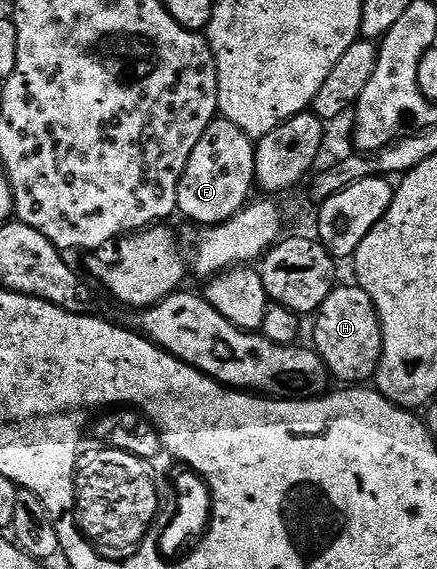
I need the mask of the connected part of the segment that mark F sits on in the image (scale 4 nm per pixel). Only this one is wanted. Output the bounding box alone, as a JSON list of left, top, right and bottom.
[176,118,256,226]

